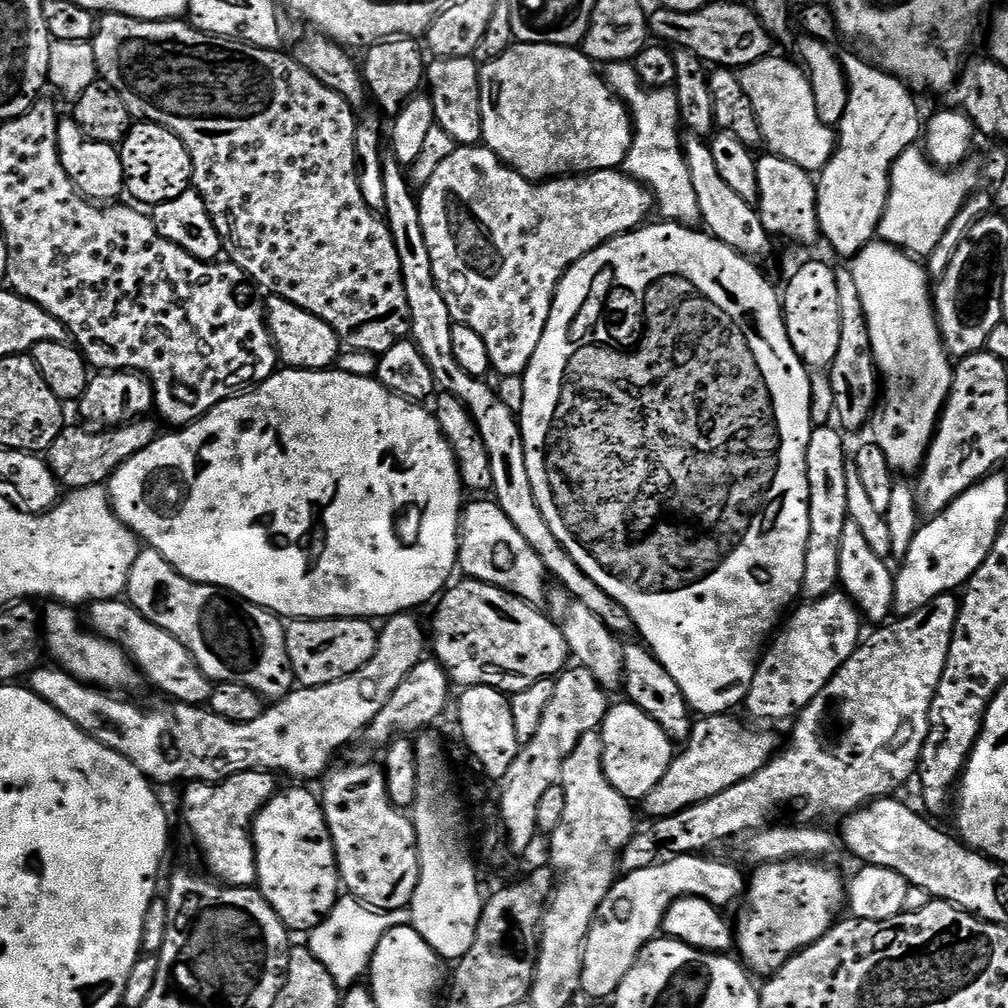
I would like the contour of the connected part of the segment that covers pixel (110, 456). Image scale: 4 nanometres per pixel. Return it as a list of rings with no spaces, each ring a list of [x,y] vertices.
[[[141,418],[131,420],[129,424],[120,424],[116,428],[101,427],[99,430],[93,430],[88,426],[80,426],[84,428],[65,426],[48,448],[47,462],[53,474],[56,475],[56,479],[65,489],[107,485],[112,475],[127,460],[134,458],[134,454],[139,454],[141,450],[146,450],[150,442],[154,442],[162,435],[161,425],[155,419],[153,420]]]

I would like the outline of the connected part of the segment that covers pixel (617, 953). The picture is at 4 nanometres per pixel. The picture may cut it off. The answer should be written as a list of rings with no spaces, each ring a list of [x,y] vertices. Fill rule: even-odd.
[[[704,854],[675,856],[672,860],[646,866],[646,870],[634,870],[617,879],[602,906],[598,906],[598,914],[584,943],[582,993],[585,997],[593,996],[596,1000],[605,1001],[615,997],[622,978],[630,974],[646,945],[657,939],[664,926],[666,910],[670,910],[678,898],[694,893],[698,898],[706,898],[706,902],[715,908],[728,910],[736,899],[739,901],[745,895],[746,876],[724,860],[708,858]]]

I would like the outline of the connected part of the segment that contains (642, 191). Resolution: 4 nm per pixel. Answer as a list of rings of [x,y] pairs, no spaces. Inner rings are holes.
[[[457,146],[442,162],[442,166],[438,166],[438,170],[434,170],[430,182],[426,182],[419,189],[418,199],[422,218],[422,234],[426,234],[426,250],[430,250],[430,263],[434,266],[434,278],[450,306],[453,321],[457,324],[468,324],[470,330],[475,330],[482,338],[482,342],[486,342],[492,372],[500,376],[519,376],[528,368],[530,358],[534,358],[534,350],[538,350],[538,342],[542,342],[542,330],[546,330],[554,294],[558,290],[560,279],[566,274],[566,270],[570,270],[570,266],[574,266],[574,262],[578,262],[578,258],[590,254],[590,250],[602,246],[607,240],[641,227],[651,217],[648,215],[653,215],[654,212],[652,191],[623,170],[611,168],[601,172],[573,174],[537,182],[527,180],[525,176],[517,174],[486,146]]]

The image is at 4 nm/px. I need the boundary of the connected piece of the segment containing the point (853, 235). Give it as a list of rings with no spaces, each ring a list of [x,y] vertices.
[[[854,54],[841,55],[841,64],[843,66],[844,73],[847,75],[848,82],[848,96],[846,104],[846,112],[843,114],[842,119],[840,119],[838,125],[837,133],[837,148],[835,154],[828,160],[827,165],[824,169],[821,169],[817,179],[817,194],[816,201],[818,202],[818,218],[821,230],[821,237],[840,254],[848,256],[847,258],[855,257],[857,253],[861,251],[868,243],[871,243],[873,238],[877,235],[880,220],[884,216],[886,202],[889,198],[889,178],[892,172],[892,164],[905,152],[908,148],[913,147],[919,140],[917,140],[919,134],[921,137],[924,128],[924,117],[922,118],[920,114],[920,108],[917,102],[914,100],[915,95],[908,85],[898,79],[896,76],[891,75],[886,71],[882,71],[875,64],[870,63],[867,59],[866,61],[858,58]]]

